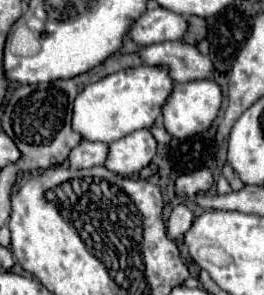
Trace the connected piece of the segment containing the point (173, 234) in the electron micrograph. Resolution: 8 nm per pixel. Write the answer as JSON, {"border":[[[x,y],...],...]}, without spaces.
{"border":[[[178,204],[172,214],[170,214],[170,220],[168,220],[168,236],[176,242],[182,242],[182,236],[184,232],[192,226],[194,222],[194,214],[192,210],[186,206],[186,204]]]}

